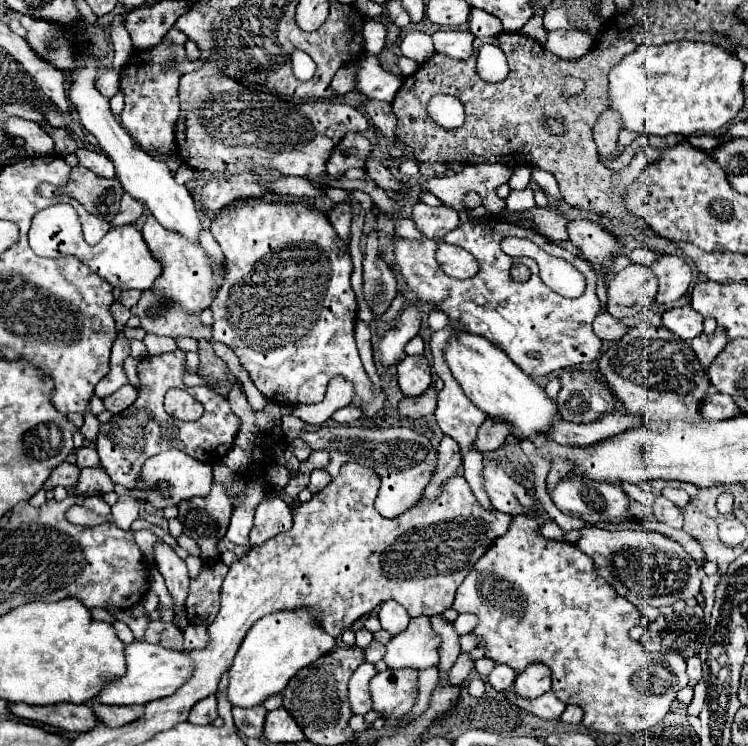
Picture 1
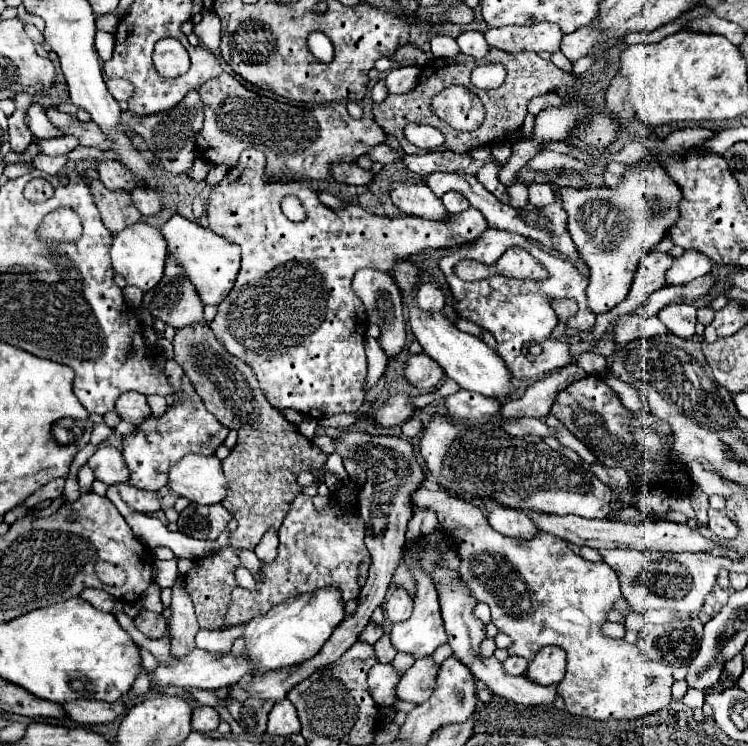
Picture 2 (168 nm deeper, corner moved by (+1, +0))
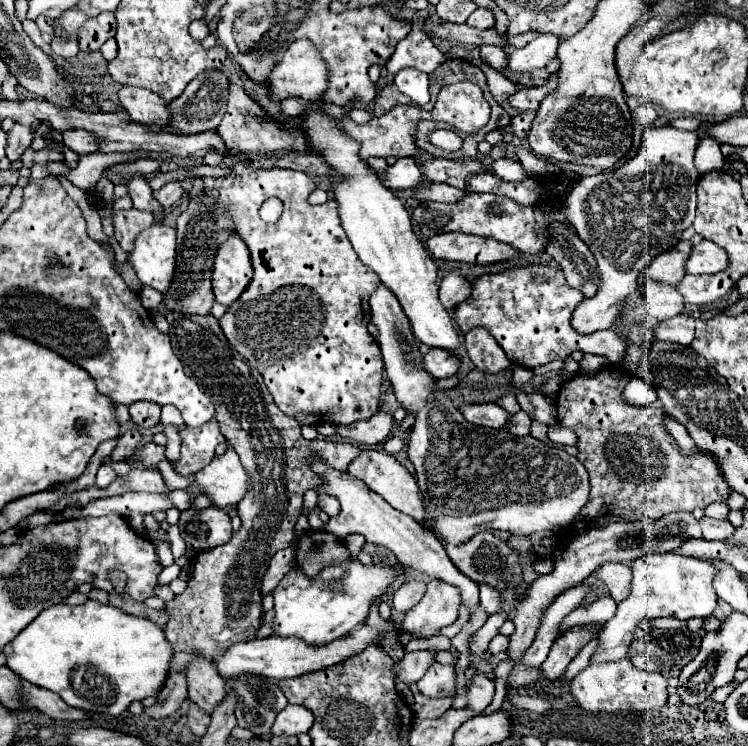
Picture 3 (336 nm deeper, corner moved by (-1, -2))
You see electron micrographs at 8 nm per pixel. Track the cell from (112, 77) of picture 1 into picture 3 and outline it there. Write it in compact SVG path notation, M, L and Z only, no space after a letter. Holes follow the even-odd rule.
M122 86L118 96L120 96L122 108L138 124L166 128L172 122L172 114L168 110L168 102L164 98L156 96L156 92L148 92L144 88Z

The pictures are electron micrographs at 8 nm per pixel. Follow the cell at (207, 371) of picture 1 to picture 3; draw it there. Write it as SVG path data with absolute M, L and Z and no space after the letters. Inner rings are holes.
M178 314L170 326L170 340L176 356L184 364L184 372L210 396L220 432L232 444L250 476L250 492L238 504L238 516L242 520L240 530L232 534L228 544L198 552L192 562L188 588L166 604L170 622L164 632L174 648L172 668L164 688L158 692L156 704L144 710L146 716L156 720L172 716L188 698L186 670L190 652L198 652L212 662L216 656L222 656L226 648L256 638L262 612L262 576L270 558L278 550L288 548L296 536L294 524L302 512L304 492L320 484L308 468L308 456L320 452L332 468L346 470L350 460L362 452L362 448L348 442L306 440L300 434L300 424L278 410L262 374L228 344L212 314Z

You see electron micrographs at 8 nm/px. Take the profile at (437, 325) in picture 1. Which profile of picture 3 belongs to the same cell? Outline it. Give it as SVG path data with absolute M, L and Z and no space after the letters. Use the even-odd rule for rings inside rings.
M474 328L464 338L466 352L478 370L498 374L504 372L512 362L500 348L500 344L486 332L486 328Z

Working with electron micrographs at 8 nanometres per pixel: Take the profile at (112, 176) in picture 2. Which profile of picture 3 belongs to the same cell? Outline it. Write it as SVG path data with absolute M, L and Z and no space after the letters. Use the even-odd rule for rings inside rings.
M134 176L134 178L128 182L128 194L130 194L132 202L134 202L134 208L152 212L156 220L164 220L166 210L156 202L156 198L154 198L154 194L152 194L152 188L148 186L148 182L146 182L142 176Z

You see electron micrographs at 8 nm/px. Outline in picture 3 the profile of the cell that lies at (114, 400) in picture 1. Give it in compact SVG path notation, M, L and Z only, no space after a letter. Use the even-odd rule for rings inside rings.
M136 402L130 404L130 416L138 428L154 428L160 424L160 406L154 402Z

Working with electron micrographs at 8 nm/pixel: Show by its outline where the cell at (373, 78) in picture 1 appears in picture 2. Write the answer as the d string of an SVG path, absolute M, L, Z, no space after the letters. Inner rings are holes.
M400 66L400 68L390 70L384 76L388 94L406 94L406 92L414 90L414 86L418 82L418 74L420 74L420 68L416 68L416 66Z

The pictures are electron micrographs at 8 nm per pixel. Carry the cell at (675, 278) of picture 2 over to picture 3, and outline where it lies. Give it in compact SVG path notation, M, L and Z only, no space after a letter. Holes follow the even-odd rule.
M702 240L694 246L688 258L688 274L716 274L728 268L728 252L710 240Z

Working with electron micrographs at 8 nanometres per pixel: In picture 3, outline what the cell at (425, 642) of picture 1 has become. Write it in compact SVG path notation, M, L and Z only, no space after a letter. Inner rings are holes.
M430 580L424 598L406 612L404 628L414 638L430 638L458 618L460 590L442 580Z

